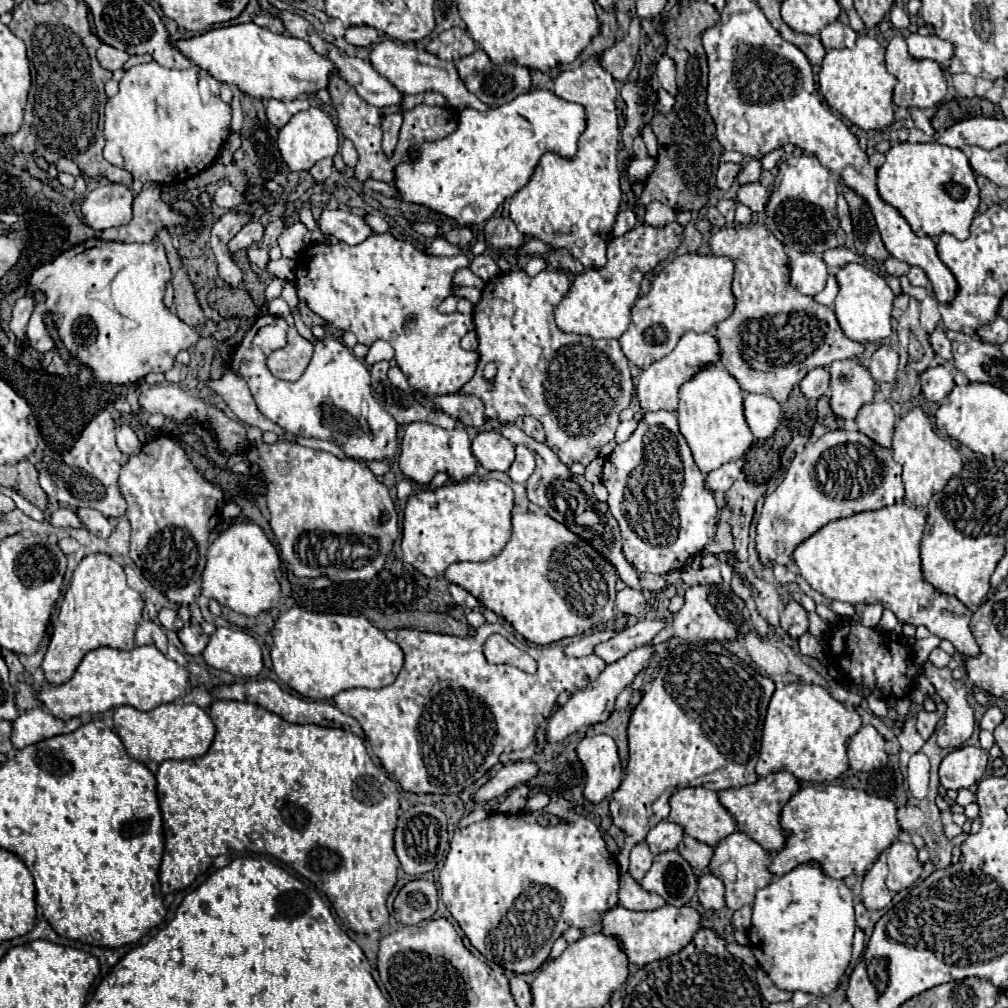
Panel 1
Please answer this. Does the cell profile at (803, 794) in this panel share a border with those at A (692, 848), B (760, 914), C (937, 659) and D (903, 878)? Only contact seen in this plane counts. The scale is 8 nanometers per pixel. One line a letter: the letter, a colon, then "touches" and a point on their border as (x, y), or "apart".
A: apart
B: touches (802, 863)
C: apart
D: touches (890, 845)

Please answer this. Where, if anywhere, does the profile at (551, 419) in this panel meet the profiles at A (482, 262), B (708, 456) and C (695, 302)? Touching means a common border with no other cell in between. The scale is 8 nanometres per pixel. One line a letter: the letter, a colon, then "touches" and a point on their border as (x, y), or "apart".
A: touches (493, 277)
B: apart
C: touches (623, 353)

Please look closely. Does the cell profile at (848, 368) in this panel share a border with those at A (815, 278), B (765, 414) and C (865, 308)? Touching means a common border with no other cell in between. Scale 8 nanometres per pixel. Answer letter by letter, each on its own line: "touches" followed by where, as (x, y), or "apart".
A: apart
B: apart
C: apart

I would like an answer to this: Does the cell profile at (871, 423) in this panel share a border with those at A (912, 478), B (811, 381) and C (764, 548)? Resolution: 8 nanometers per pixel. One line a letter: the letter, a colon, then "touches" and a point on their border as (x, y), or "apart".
A: touches (892, 432)
B: apart
C: touches (871, 438)

